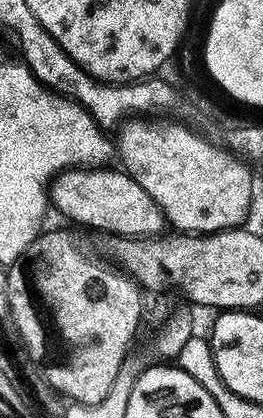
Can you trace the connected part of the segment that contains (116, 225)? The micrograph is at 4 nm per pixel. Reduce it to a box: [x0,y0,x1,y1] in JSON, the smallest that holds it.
[50,167,166,240]

